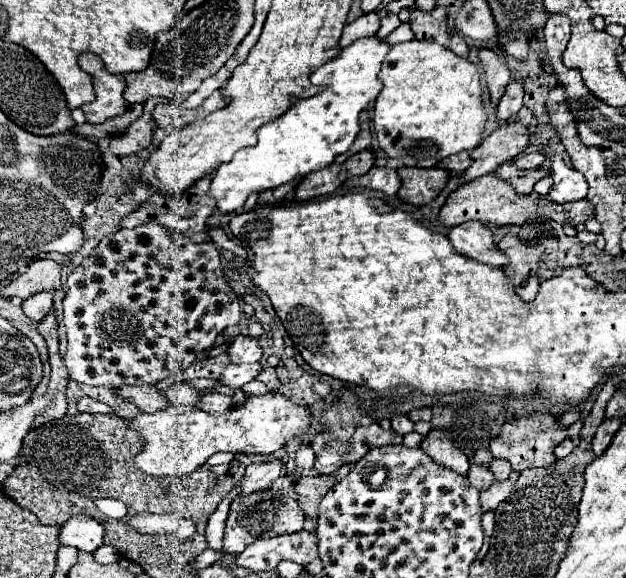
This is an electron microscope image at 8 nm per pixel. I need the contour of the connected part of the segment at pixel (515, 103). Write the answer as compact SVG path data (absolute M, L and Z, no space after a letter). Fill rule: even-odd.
M511 81L511 83L507 85L507 91L503 93L499 105L497 105L497 111L495 111L497 119L509 119L509 117L517 115L519 109L523 107L523 95L525 95L525 93L523 93L521 83Z

